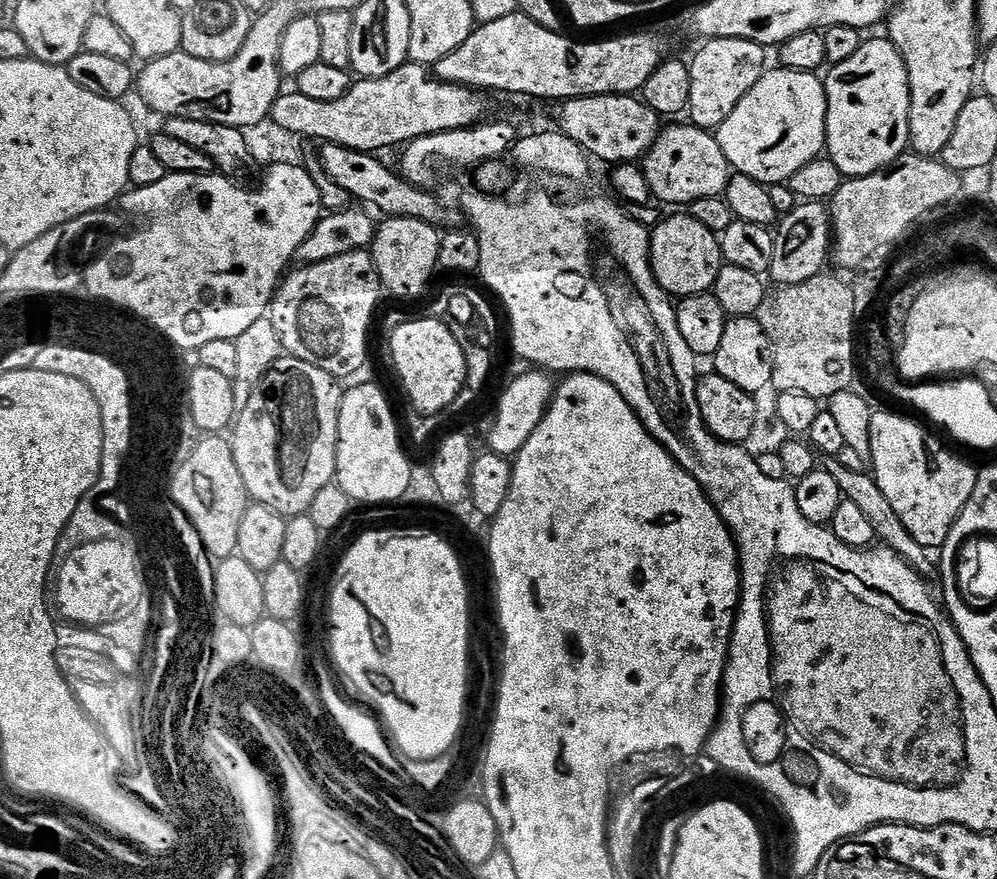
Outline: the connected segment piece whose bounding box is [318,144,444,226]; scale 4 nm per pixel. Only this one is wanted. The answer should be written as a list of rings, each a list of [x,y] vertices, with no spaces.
[[[324,144],[321,149],[318,155],[322,170],[330,178],[330,182],[334,182],[334,186],[342,186],[342,190],[346,190],[353,201],[369,209],[377,208],[378,211],[385,212],[383,215],[388,218],[414,218],[427,224],[443,225],[444,204],[435,196],[435,191],[411,184],[395,167],[387,168],[380,161],[379,155],[355,152],[337,144]]]

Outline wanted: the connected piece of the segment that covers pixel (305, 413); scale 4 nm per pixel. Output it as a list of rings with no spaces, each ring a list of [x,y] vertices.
[[[287,354],[274,362],[262,382],[258,382],[254,394],[250,394],[250,402],[239,409],[230,429],[234,462],[238,462],[251,503],[270,506],[270,510],[285,518],[303,516],[314,502],[318,490],[335,481],[336,407],[342,395],[342,388],[336,384],[339,384],[337,377],[326,374],[326,370],[318,370],[318,366],[310,366],[310,362],[302,362]]]

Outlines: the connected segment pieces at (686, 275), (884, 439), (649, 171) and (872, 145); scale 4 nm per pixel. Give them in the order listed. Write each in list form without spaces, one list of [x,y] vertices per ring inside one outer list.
[[[687,214],[665,215],[650,232],[648,252],[652,255],[652,273],[658,286],[673,298],[703,296],[711,293],[722,267],[720,240],[717,233],[706,230]]]
[[[873,411],[870,418],[870,474],[878,482],[902,526],[929,550],[943,548],[954,522],[974,494],[977,469],[943,448],[926,429],[896,412]]]
[[[691,122],[669,124],[672,124],[669,128],[668,125],[661,127],[659,136],[642,161],[646,182],[650,182],[653,197],[661,205],[687,206],[698,202],[698,198],[723,196],[728,185],[730,165],[715,135],[709,129],[697,128]]]
[[[865,39],[860,48],[846,62],[838,62],[827,69],[828,76],[823,77],[824,93],[828,109],[826,110],[826,156],[838,166],[846,178],[869,176],[888,167],[898,157],[905,155],[908,143],[908,123],[910,122],[910,82],[908,71],[902,62],[902,54],[892,41]]]

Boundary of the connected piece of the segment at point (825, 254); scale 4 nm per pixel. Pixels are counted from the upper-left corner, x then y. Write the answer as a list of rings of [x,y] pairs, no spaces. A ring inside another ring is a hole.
[[[800,202],[789,213],[781,215],[774,228],[774,252],[767,270],[773,285],[785,288],[810,282],[810,278],[825,271],[824,263],[830,260],[834,243],[832,239],[832,217],[829,209],[820,202]]]

